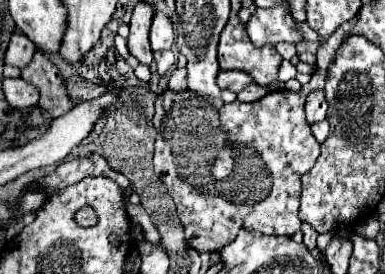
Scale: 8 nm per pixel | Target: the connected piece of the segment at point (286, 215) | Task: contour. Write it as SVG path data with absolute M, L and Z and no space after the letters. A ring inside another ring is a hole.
M357 16L349 22L343 22L317 50L317 74L311 78L309 84L305 84L299 92L287 92L287 90L275 90L263 96L257 102L251 104L225 104L223 100L209 102L207 98L195 96L193 92L185 90L183 94L173 94L171 90L165 90L155 102L155 116L153 126L157 130L155 140L155 174L163 180L163 184L169 190L169 196L173 198L177 206L177 216L185 228L187 242L197 252L215 252L221 250L221 246L229 244L239 228L253 228L261 230L263 234L295 234L301 226L299 220L299 194L301 194L301 174L313 168L313 162L319 156L319 142L309 130L309 124L305 122L305 98L309 90L323 88L325 82L325 68L333 60L333 54L341 40L349 36L349 32L355 28ZM231 144L243 146L243 162L213 162L217 152L221 148L227 148Z

